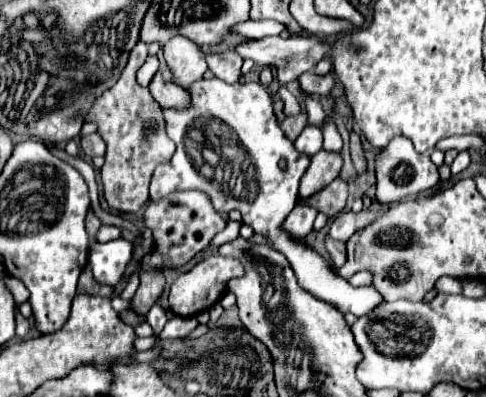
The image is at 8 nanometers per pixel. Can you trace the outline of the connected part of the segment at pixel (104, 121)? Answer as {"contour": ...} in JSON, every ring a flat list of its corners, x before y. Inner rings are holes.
{"contour":[[138,43,130,51,128,65,124,67,120,81,104,91,88,111,86,119,98,123,98,133,106,141,106,163,102,167,104,197,114,211,120,213,138,213,148,201,148,185,156,165,168,161,174,153,174,145,164,133,164,119,160,117,160,105,152,99,148,89,136,83,136,71,148,57,148,45]]}

